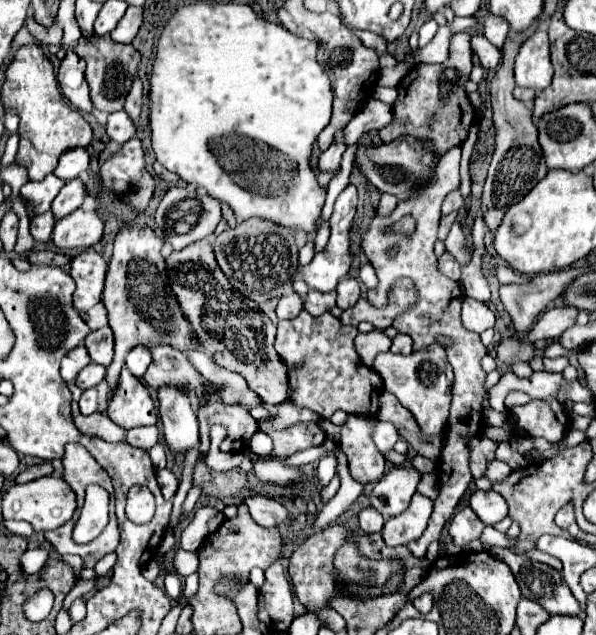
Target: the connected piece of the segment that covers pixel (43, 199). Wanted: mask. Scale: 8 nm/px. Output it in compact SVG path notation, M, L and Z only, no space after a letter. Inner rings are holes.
M50 173L46 179L38 181L38 183L32 183L28 181L22 189L20 189L20 195L28 201L32 201L32 205L36 207L36 213L44 213L50 209L54 197L58 195L58 191L62 189L66 181L64 179L58 179L54 173Z

